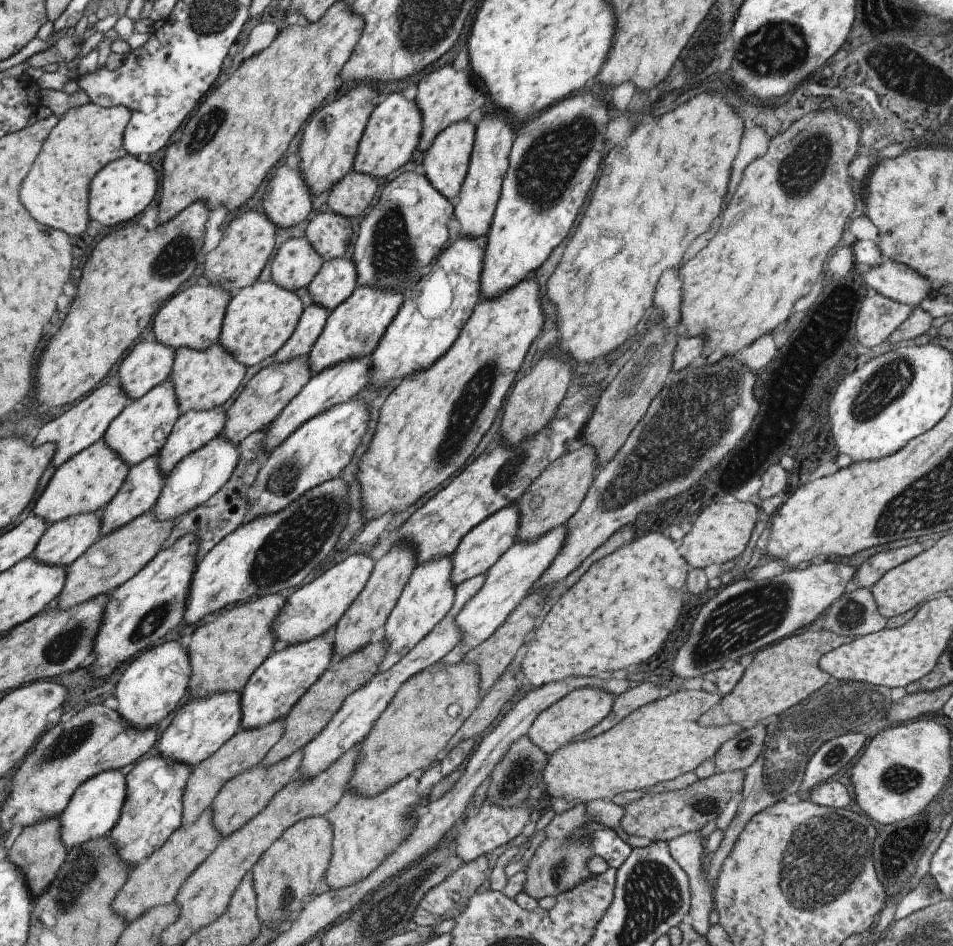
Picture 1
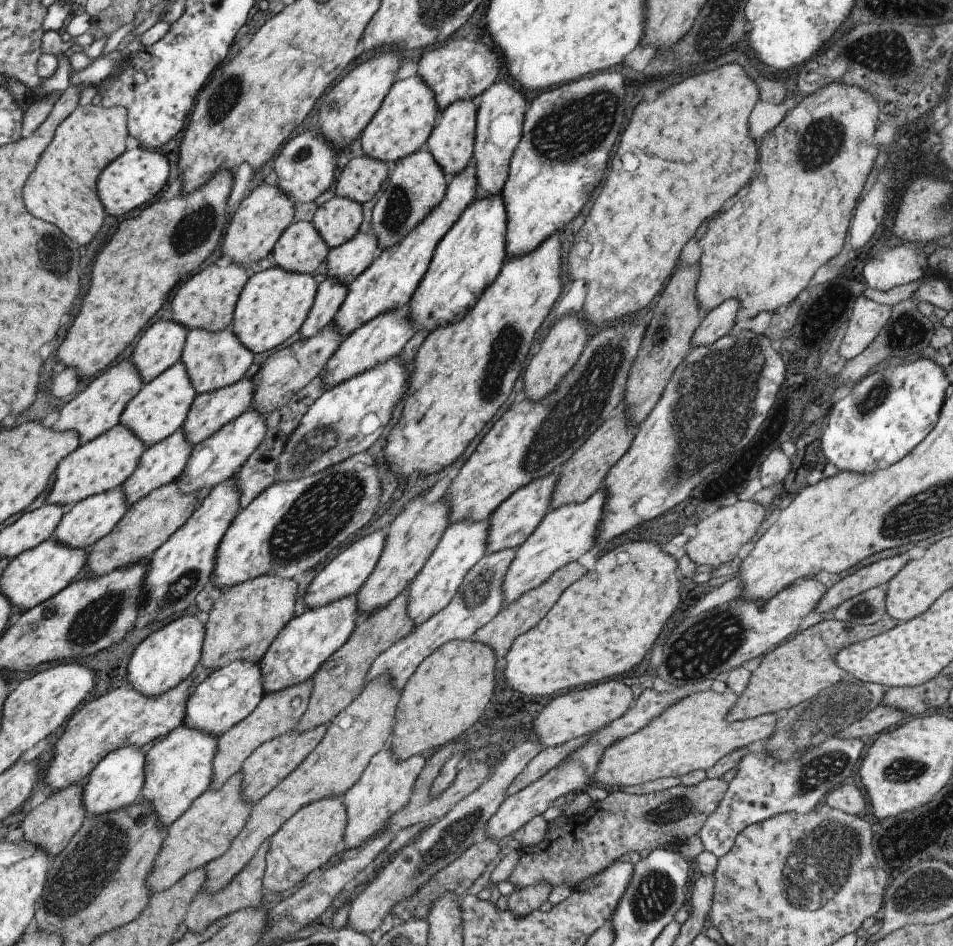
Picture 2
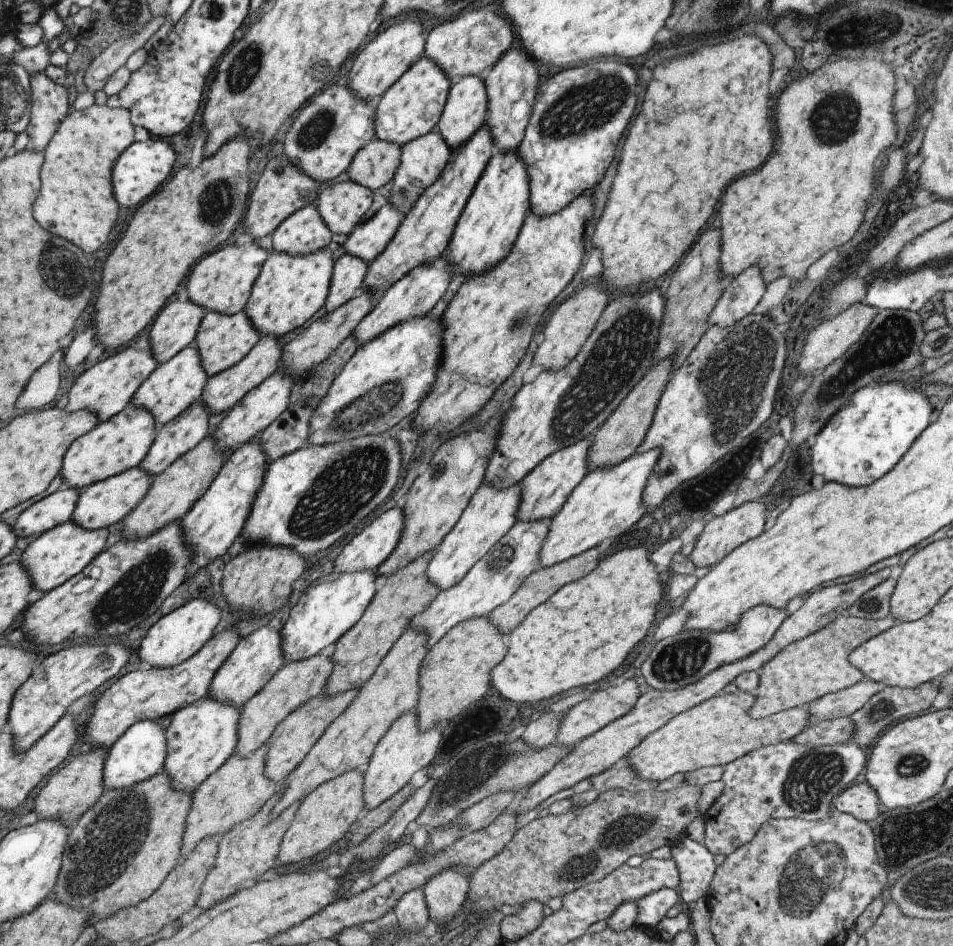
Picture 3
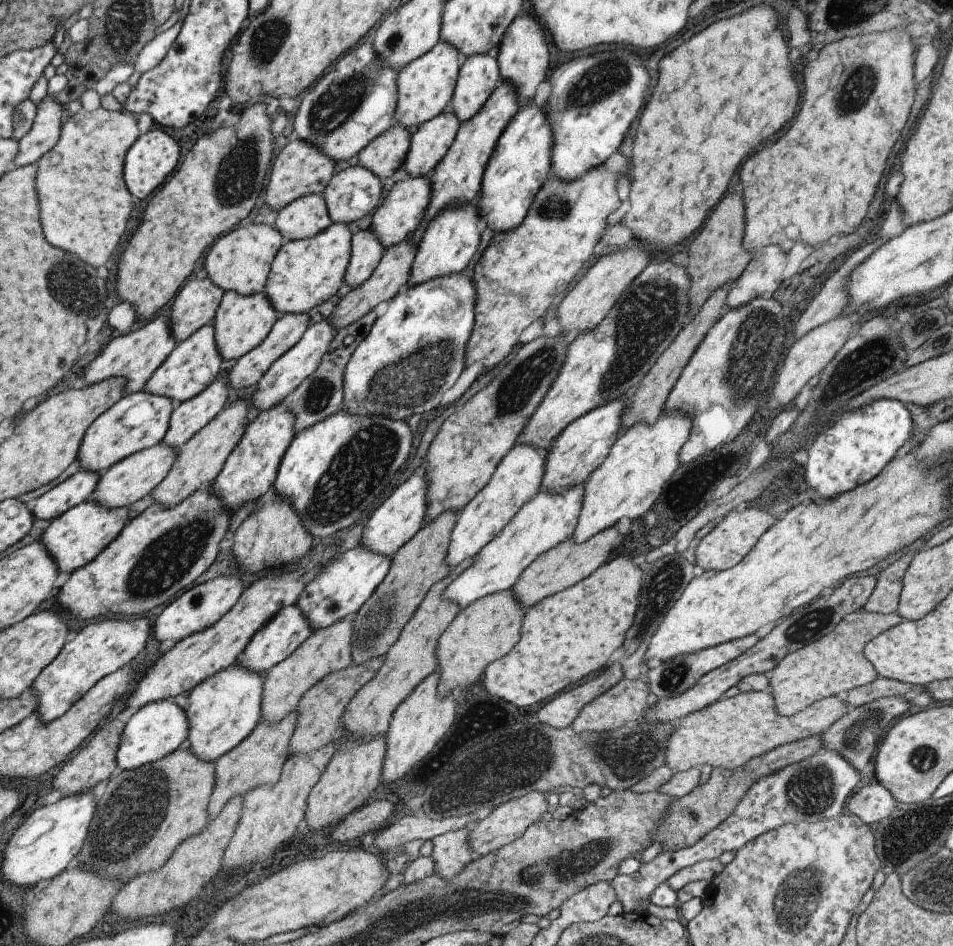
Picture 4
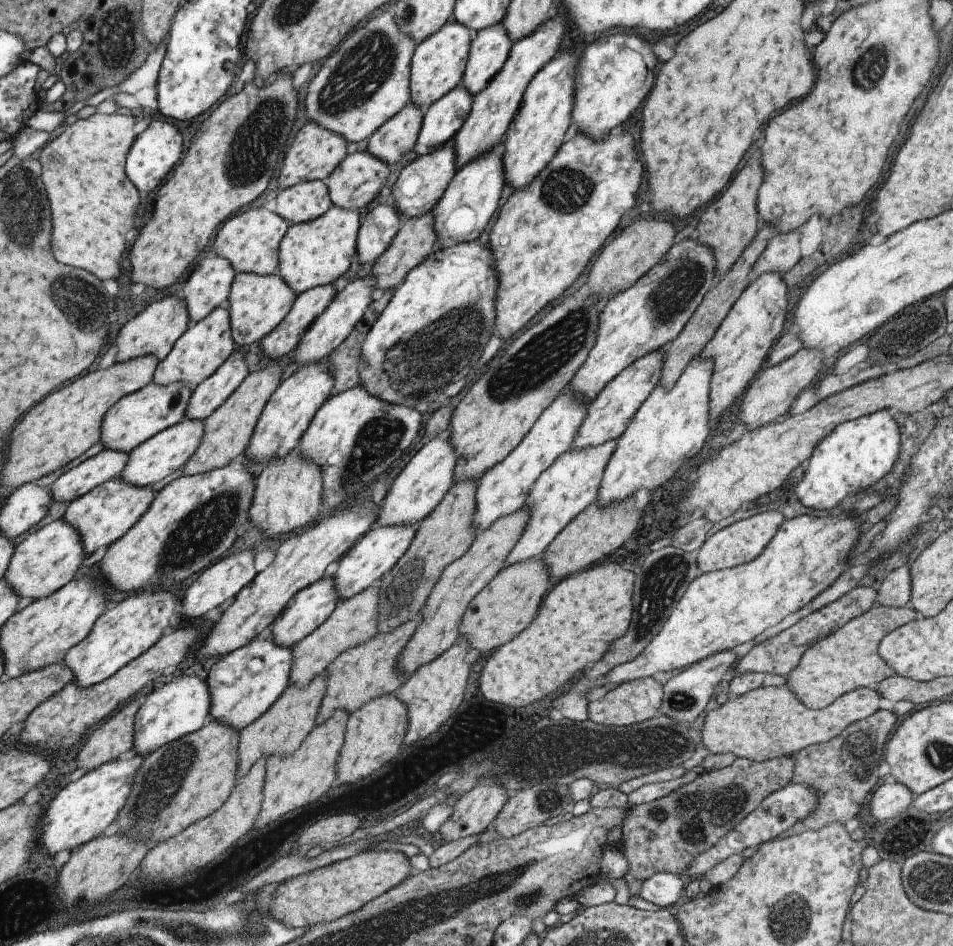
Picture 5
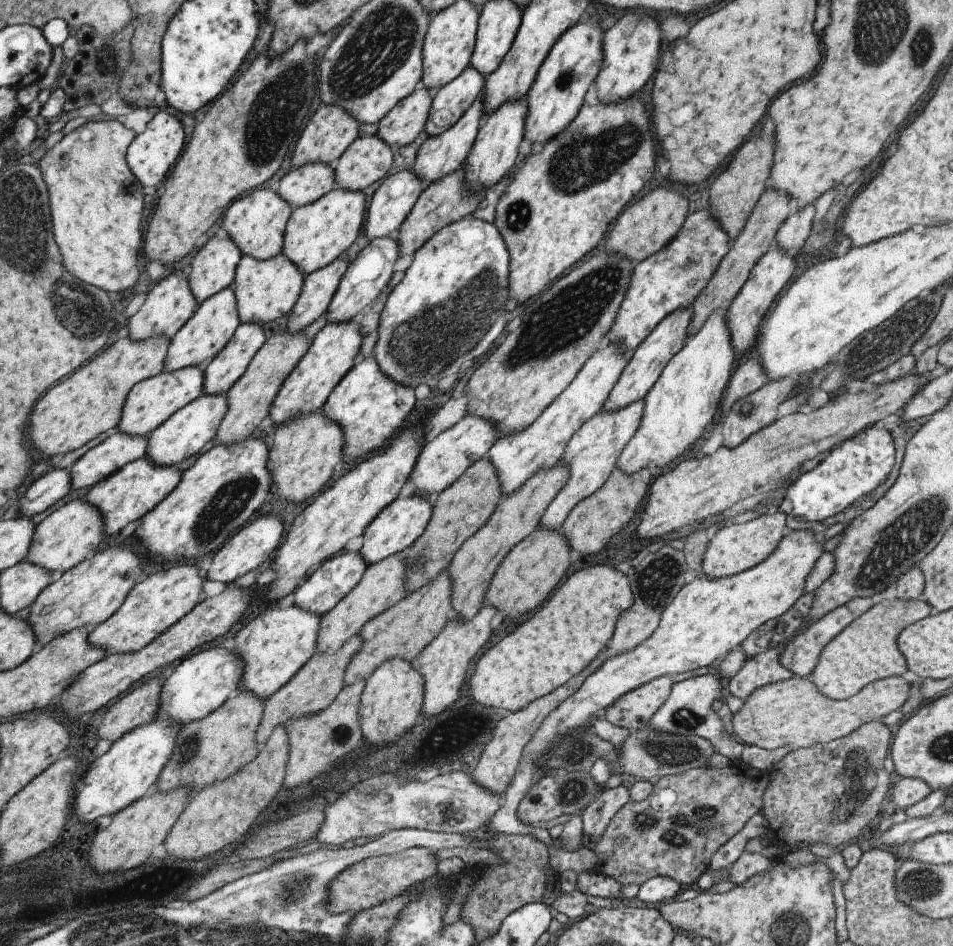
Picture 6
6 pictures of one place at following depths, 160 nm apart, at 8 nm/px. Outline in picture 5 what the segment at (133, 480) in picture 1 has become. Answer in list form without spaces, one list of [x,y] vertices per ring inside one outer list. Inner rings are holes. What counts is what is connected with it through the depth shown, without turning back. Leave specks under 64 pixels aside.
[[[230,354],[211,376],[191,392],[184,408],[185,419],[203,421],[241,384],[247,368],[240,354]]]

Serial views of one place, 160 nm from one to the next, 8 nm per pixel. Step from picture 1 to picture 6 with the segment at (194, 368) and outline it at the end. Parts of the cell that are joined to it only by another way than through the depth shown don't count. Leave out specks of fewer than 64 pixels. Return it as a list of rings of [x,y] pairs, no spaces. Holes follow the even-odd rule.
[[[283,253],[264,261],[241,255],[231,284],[240,324],[257,323],[260,325],[273,322],[279,316],[285,316],[293,308],[299,296],[303,279],[303,274],[296,266],[293,266],[292,262],[289,262]]]

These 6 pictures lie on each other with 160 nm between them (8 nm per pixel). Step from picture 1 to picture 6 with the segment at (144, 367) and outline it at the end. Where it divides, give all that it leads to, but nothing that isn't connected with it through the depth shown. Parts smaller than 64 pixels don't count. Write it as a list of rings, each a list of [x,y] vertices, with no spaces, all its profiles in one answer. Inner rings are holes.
[[[220,232],[208,240],[193,256],[191,264],[186,269],[186,281],[197,306],[221,289],[231,286],[234,279],[234,270],[241,255],[238,246],[235,246],[232,239],[227,234]]]

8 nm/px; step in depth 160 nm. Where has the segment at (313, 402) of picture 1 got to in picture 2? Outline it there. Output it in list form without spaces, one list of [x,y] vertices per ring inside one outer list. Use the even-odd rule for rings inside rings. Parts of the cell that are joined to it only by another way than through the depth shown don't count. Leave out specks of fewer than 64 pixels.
[[[408,302],[400,309],[377,315],[339,343],[337,350],[327,359],[322,368],[322,382],[326,387],[325,390],[336,387],[338,383],[360,375],[368,371],[370,367],[384,363],[401,352],[405,342],[414,332],[405,318],[407,307]]]

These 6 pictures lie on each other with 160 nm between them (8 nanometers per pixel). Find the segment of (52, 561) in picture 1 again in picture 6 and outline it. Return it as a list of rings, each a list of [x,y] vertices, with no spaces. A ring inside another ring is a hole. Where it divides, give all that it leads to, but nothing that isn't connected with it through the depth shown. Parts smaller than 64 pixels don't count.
[[[199,395],[183,408],[176,410],[167,420],[164,420],[154,431],[147,435],[143,458],[160,467],[176,467],[185,458],[195,456],[211,438],[214,438],[216,428],[225,411],[225,395]]]

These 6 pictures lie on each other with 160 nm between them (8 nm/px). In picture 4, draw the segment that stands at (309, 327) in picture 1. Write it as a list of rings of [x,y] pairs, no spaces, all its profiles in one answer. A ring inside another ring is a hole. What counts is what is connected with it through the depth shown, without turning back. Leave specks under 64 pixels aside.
[[[366,228],[350,238],[350,251],[343,275],[344,284],[357,288],[373,272],[385,249],[375,240],[372,232]]]

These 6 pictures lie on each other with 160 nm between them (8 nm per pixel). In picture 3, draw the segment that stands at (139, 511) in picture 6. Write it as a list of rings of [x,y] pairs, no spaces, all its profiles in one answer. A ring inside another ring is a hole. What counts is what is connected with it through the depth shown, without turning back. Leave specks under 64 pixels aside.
[[[69,520],[37,535],[20,554],[18,562],[26,570],[32,588],[46,593],[81,572],[103,550],[106,538],[107,529],[86,531]]]

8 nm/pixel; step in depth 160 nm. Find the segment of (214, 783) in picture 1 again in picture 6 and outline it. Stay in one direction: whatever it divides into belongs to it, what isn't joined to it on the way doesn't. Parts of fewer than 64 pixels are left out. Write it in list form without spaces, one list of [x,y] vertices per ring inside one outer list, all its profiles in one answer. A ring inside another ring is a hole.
[[[400,553],[389,555],[387,558],[367,566],[359,582],[337,604],[320,618],[319,630],[313,655],[332,653],[373,617],[395,606],[405,594],[404,590],[404,559]]]

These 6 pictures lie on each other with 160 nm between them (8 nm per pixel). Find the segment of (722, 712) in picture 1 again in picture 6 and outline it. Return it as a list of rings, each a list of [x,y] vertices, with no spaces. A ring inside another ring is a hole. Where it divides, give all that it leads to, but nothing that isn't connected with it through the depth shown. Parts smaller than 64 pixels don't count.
[[[923,599],[882,600],[873,605],[844,630],[836,634],[823,648],[811,672],[812,683],[819,694],[839,701],[857,694],[871,682],[902,676],[907,671],[905,658],[897,650],[897,636],[905,627],[933,614],[934,611]]]

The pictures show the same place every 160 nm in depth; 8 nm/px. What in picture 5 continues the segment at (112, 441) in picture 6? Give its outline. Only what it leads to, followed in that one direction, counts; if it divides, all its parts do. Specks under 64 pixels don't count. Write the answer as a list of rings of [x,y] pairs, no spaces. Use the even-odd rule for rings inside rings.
[[[102,449],[94,456],[61,474],[47,486],[53,502],[64,502],[67,505],[73,499],[89,492],[93,487],[109,479],[117,478],[127,460],[128,453]]]

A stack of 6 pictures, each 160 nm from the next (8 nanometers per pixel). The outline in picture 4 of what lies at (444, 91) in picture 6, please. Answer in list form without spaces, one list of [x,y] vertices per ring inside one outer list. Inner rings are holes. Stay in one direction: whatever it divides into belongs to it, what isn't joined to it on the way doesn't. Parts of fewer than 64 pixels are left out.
[[[447,108],[410,132],[409,148],[402,162],[407,176],[414,179],[432,172],[453,142],[458,124]]]

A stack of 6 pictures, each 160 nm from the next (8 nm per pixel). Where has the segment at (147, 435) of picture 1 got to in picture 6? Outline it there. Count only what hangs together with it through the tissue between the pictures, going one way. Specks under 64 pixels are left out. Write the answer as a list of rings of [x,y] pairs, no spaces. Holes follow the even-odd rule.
[[[225,287],[200,303],[191,318],[174,334],[166,350],[163,371],[171,372],[183,367],[203,367],[229,342],[239,324],[232,288]]]

